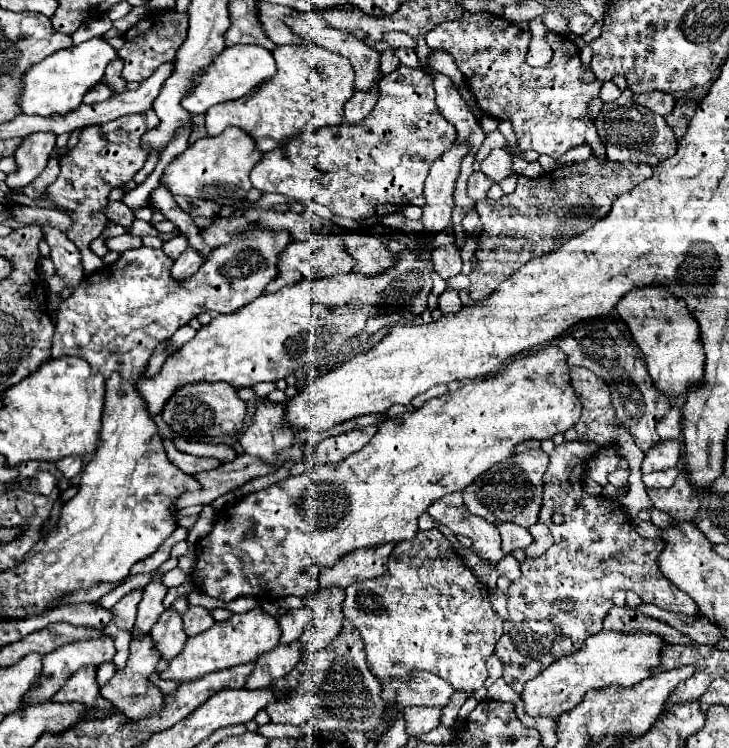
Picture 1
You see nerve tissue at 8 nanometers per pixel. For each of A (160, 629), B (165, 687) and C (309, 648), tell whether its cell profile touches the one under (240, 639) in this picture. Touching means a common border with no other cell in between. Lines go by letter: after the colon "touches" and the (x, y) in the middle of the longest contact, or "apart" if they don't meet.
A: touches (180, 651)
B: touches (168, 679)
C: apart

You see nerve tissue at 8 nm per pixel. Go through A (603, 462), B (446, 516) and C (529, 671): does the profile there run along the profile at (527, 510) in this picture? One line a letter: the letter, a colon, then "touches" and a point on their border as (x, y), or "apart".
A: apart
B: touches (468, 509)
C: touches (542, 487)

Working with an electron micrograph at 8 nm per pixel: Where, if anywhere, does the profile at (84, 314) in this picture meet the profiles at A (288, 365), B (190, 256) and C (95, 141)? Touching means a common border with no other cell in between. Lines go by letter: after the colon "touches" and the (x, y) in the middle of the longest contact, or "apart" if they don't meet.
A: touches (239, 308)
B: touches (186, 278)
C: touches (96, 271)

